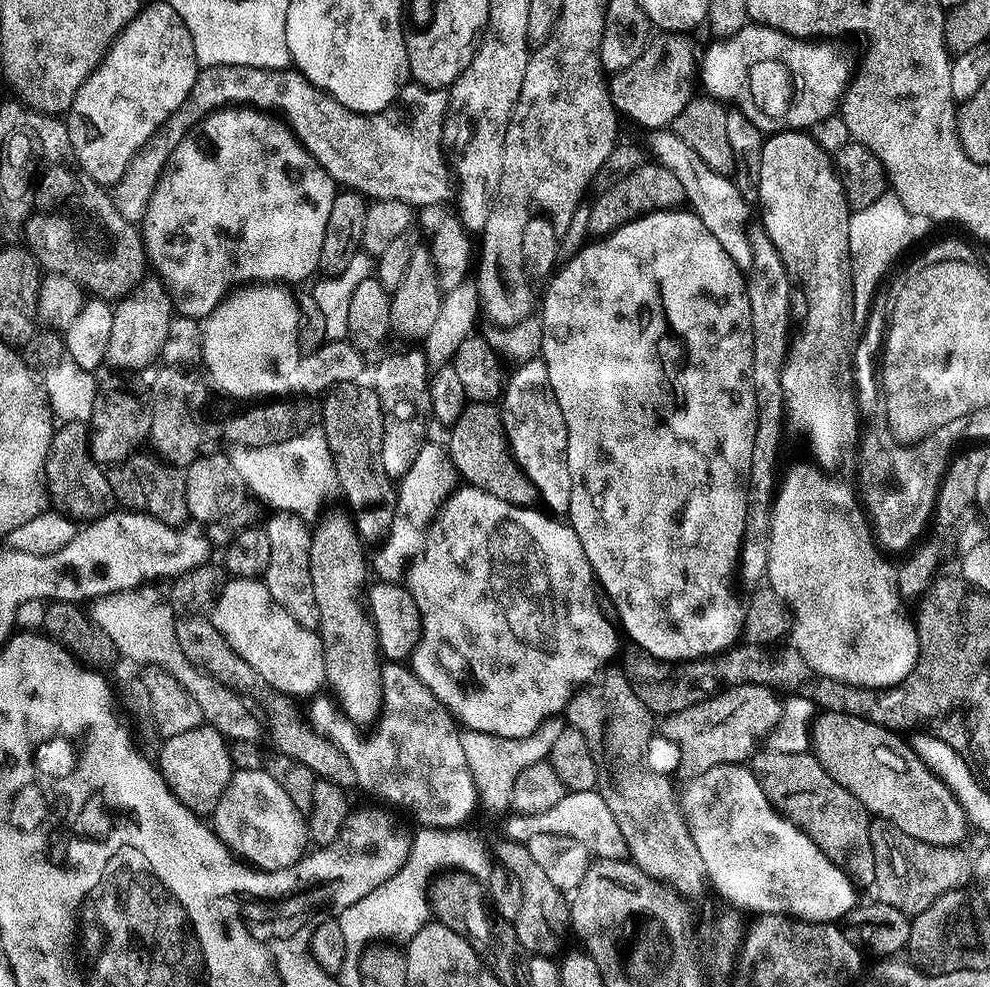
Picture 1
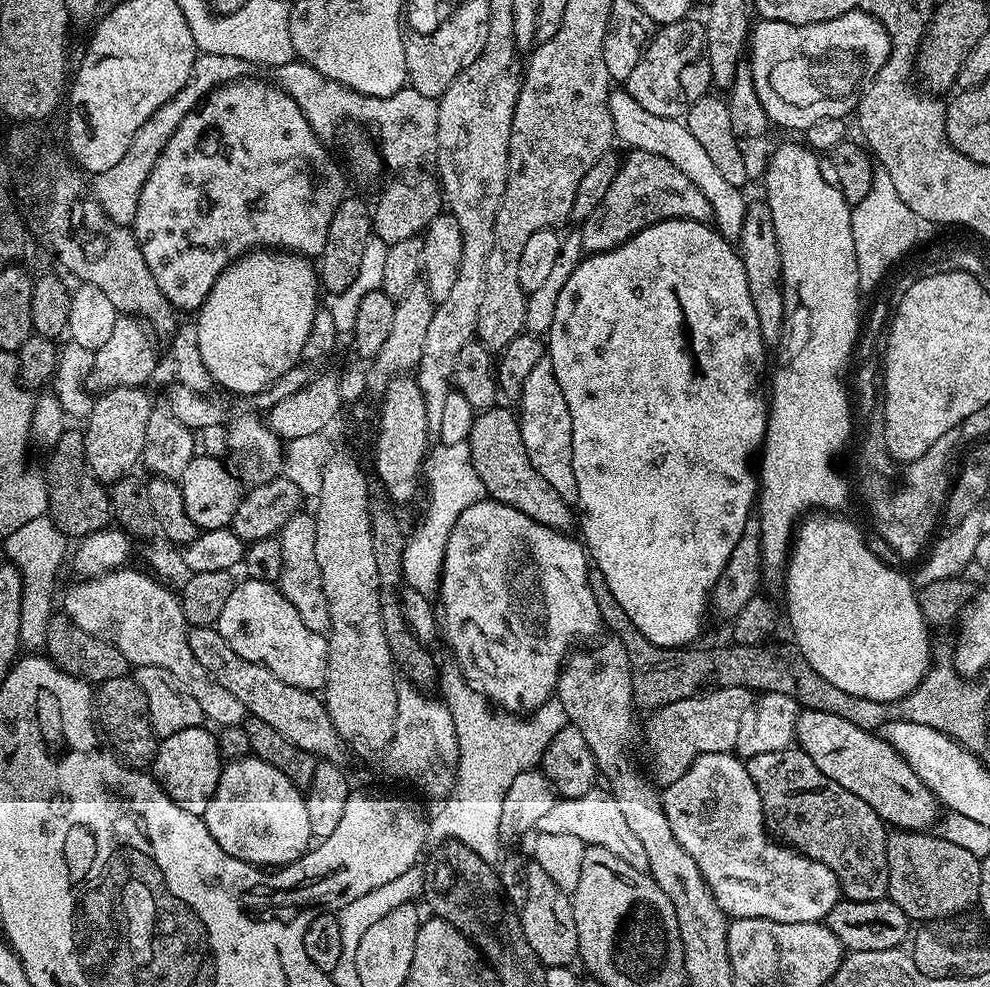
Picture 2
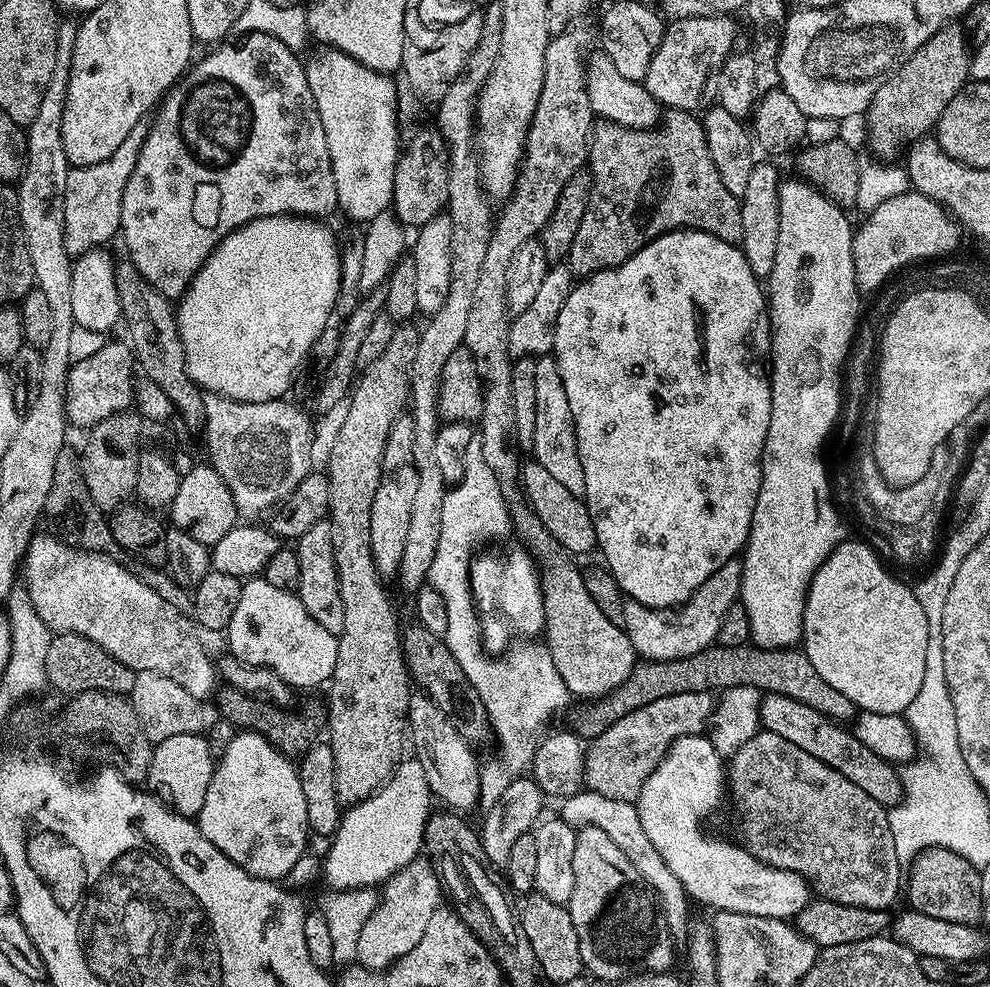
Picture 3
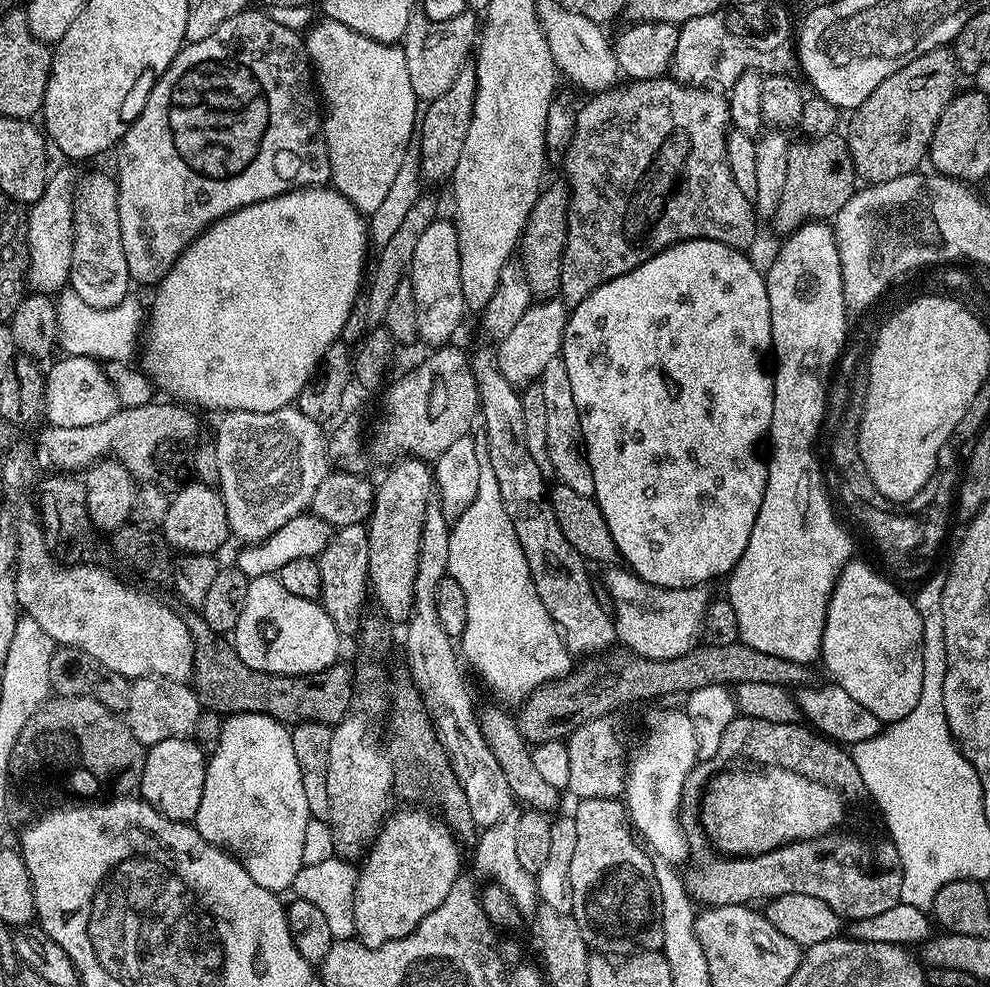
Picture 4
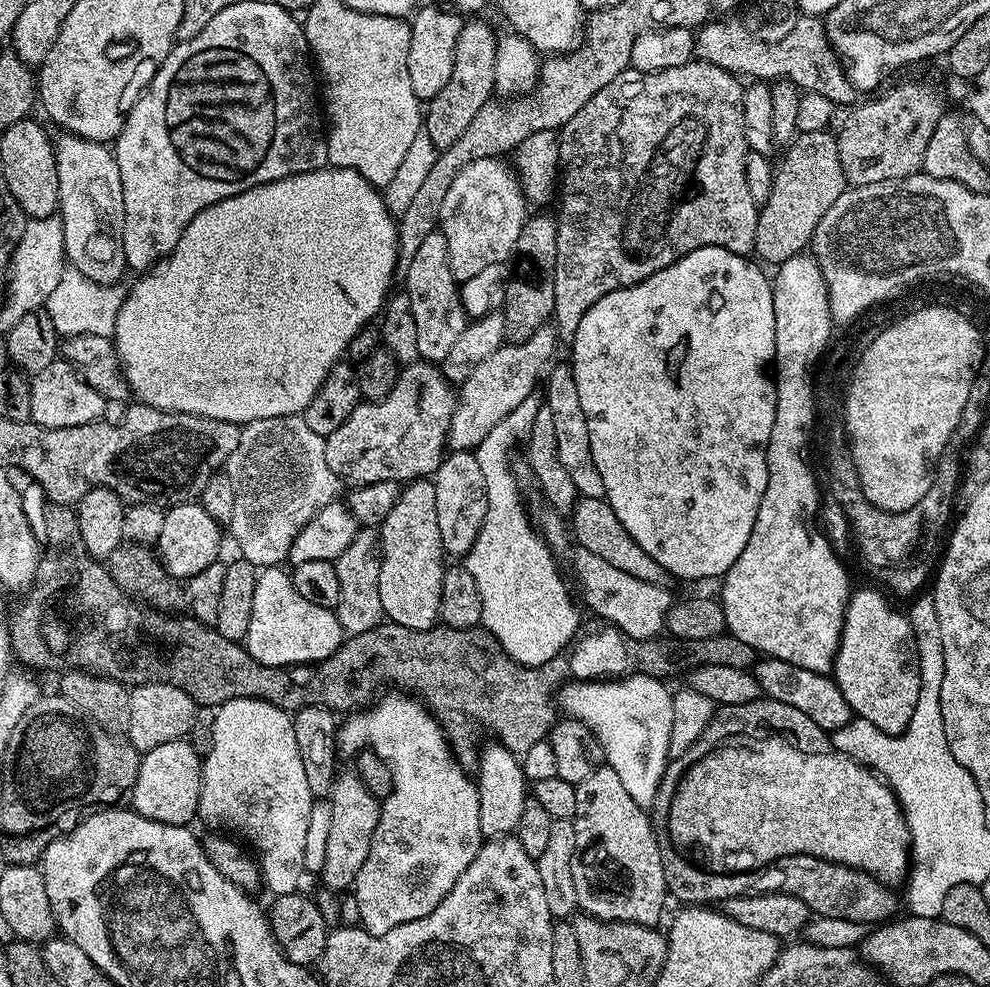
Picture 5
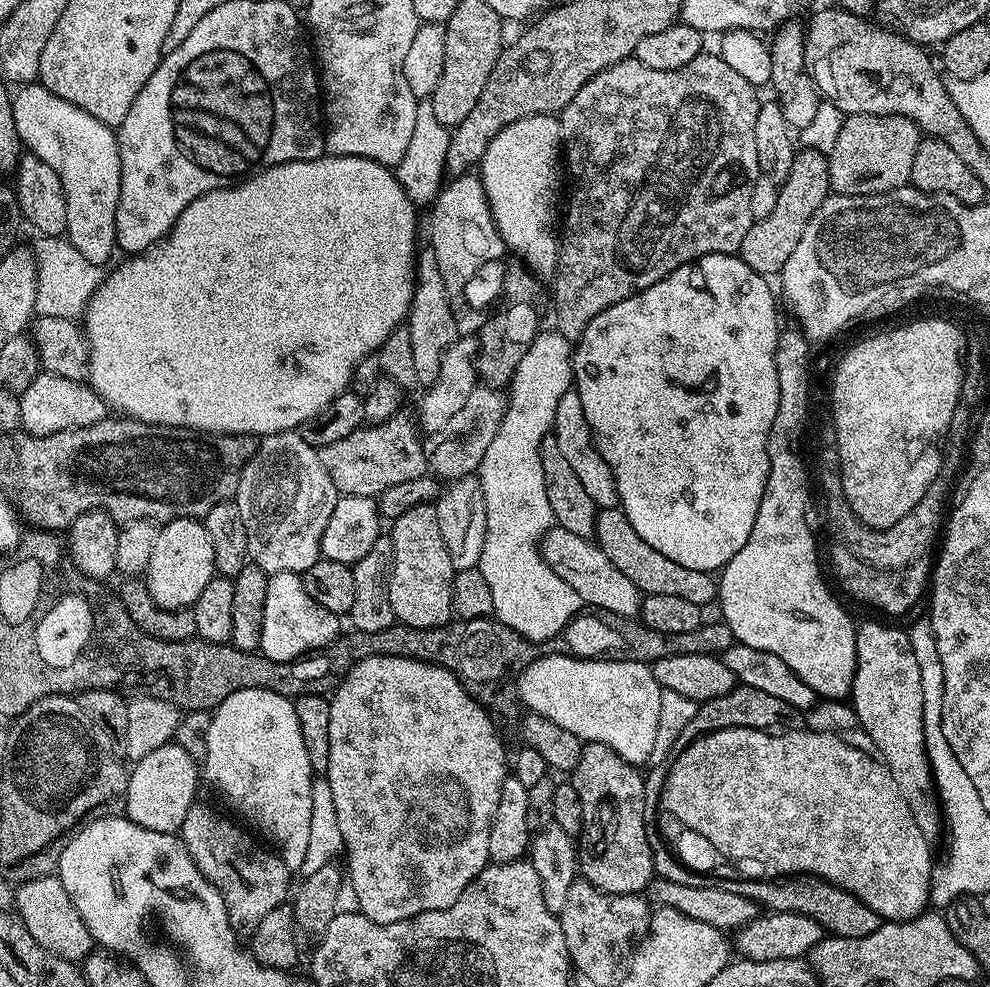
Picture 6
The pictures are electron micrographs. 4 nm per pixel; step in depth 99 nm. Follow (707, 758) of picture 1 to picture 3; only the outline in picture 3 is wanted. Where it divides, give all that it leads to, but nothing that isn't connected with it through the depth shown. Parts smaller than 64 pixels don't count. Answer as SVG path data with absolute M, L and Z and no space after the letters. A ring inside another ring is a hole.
M711 692L670 694L670 698L658 698L658 702L642 706L642 710L634 710L626 714L626 718L618 718L614 726L602 730L602 734L587 745L584 788L606 798L639 801L646 780L668 755L672 743L683 736L701 735L709 727L713 707Z

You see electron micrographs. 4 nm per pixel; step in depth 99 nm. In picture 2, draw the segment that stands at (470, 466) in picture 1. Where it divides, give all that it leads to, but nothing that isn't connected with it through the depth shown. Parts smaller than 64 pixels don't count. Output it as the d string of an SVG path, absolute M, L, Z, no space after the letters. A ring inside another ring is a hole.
M493 406L485 408L477 415L468 435L468 449L472 455L472 465L484 486L485 493L499 504L508 504L522 510L534 522L554 529L555 532L571 533L574 528L573 505L558 498L558 490L534 470L522 442L520 422L515 411Z

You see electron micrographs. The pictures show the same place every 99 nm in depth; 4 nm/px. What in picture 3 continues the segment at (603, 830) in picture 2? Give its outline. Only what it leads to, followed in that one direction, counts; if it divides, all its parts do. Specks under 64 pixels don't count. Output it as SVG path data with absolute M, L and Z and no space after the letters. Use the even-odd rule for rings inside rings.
M581 790L578 794L567 797L561 804L564 805L558 812L559 819L564 820L572 828L579 830L586 826L598 826L600 830L606 830L606 834L610 834L610 839L616 843L618 850L622 850L622 854L626 854L626 858L634 862L634 866L642 874L644 881L656 892L656 899L659 907L664 909L666 924L673 940L687 941L694 923L692 912L688 909L688 904L690 905L688 891L682 886L682 882L678 882L678 878L674 878L670 866L662 862L662 854L654 850L654 842L646 838L646 830L642 830L636 804L630 800L606 798L602 794L587 790Z

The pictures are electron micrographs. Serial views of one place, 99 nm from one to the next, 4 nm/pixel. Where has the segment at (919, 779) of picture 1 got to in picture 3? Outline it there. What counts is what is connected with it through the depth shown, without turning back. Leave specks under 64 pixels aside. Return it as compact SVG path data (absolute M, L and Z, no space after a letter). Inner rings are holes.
M767 693L760 701L760 720L767 731L778 734L778 738L786 738L786 742L794 742L798 750L806 750L806 754L814 754L820 762L826 762L834 770L838 770L846 778L850 778L856 786L862 786L874 802L891 806L900 802L904 788L900 785L900 772L889 761L884 760L874 750L870 750L843 723L831 720L818 710L806 706L806 702L794 702L794 698L782 694Z

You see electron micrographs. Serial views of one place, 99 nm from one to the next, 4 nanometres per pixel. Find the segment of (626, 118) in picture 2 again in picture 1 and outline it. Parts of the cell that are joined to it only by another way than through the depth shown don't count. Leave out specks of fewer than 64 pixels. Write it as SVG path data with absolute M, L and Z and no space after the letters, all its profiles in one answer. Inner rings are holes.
M656 130L649 136L652 137L649 138L647 147L650 152L650 147L652 147L652 152L656 155L653 157L665 168L669 168L674 174L674 178L678 178L678 182L682 182L684 196L691 211L695 212L698 218L702 218L706 230L710 230L710 234L714 234L714 238L718 238L722 250L726 250L726 254L730 254L730 258L734 258L734 262L741 270L751 269L748 204L744 201L739 186L735 184L735 179L710 170L710 166L706 166L706 162L686 142L682 142L682 138L678 138L676 131Z

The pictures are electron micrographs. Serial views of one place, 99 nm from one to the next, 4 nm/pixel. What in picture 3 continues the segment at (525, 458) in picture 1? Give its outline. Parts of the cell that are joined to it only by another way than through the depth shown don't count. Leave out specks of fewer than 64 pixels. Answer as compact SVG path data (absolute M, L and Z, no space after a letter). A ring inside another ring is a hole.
M549 354L536 360L534 388L538 394L538 410L534 418L534 446L531 455L535 463L547 470L570 494L584 495L586 474L582 474L582 462L578 458L576 427L570 414L570 402L566 398L566 386L562 386L562 374L558 374L555 355Z

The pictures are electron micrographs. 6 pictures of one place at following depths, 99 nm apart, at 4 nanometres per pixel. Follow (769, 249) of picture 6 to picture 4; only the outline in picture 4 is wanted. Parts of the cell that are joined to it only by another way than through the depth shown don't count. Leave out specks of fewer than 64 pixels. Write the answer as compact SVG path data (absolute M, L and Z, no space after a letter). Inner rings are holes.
M843 135L800 138L797 144L795 141L788 146L786 186L782 189L778 210L772 215L771 227L776 227L783 234L791 234L801 224L835 218L838 210L842 210L842 206L850 202L857 190L856 167L850 158L847 139Z

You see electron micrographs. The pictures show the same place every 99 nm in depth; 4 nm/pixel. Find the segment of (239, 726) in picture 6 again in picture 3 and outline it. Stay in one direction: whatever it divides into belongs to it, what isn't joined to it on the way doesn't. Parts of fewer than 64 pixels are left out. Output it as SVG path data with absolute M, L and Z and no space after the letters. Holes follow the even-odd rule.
M237 731L234 742L226 746L226 754L215 761L210 778L210 790L206 790L206 802L198 817L200 832L226 858L230 858L242 870L263 880L283 881L294 869L300 856L305 855L309 838L306 818L306 798L302 795L302 782L297 765L262 734Z

